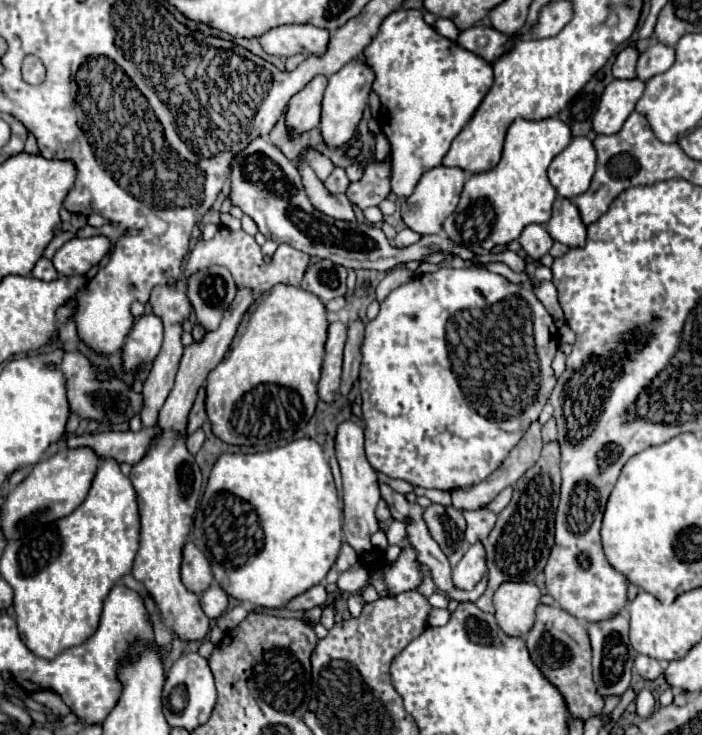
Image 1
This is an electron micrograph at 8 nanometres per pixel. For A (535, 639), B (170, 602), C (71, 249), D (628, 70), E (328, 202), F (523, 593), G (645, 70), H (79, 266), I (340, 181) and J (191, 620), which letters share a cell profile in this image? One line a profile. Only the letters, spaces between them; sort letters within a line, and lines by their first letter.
A
B J
C H
D
E
F
G
I

